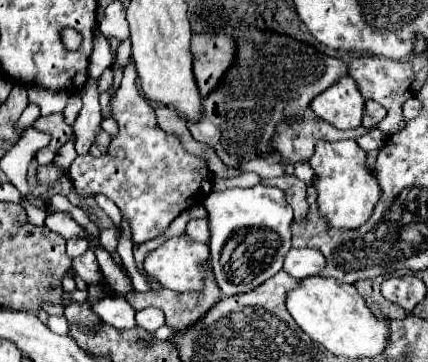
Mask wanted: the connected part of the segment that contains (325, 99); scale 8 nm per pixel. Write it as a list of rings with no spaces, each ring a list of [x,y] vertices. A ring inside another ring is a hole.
[[[350,77],[338,79],[310,107],[320,119],[338,129],[356,129],[364,119],[364,99]]]

